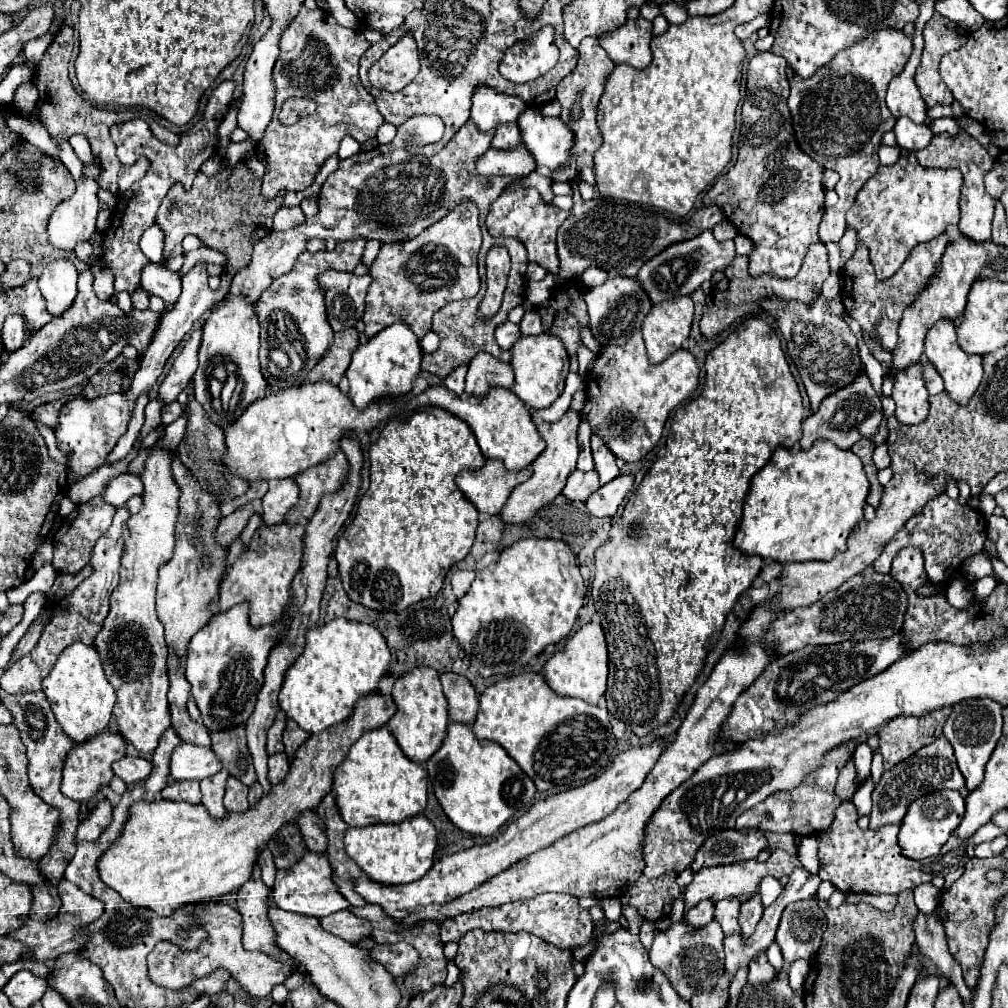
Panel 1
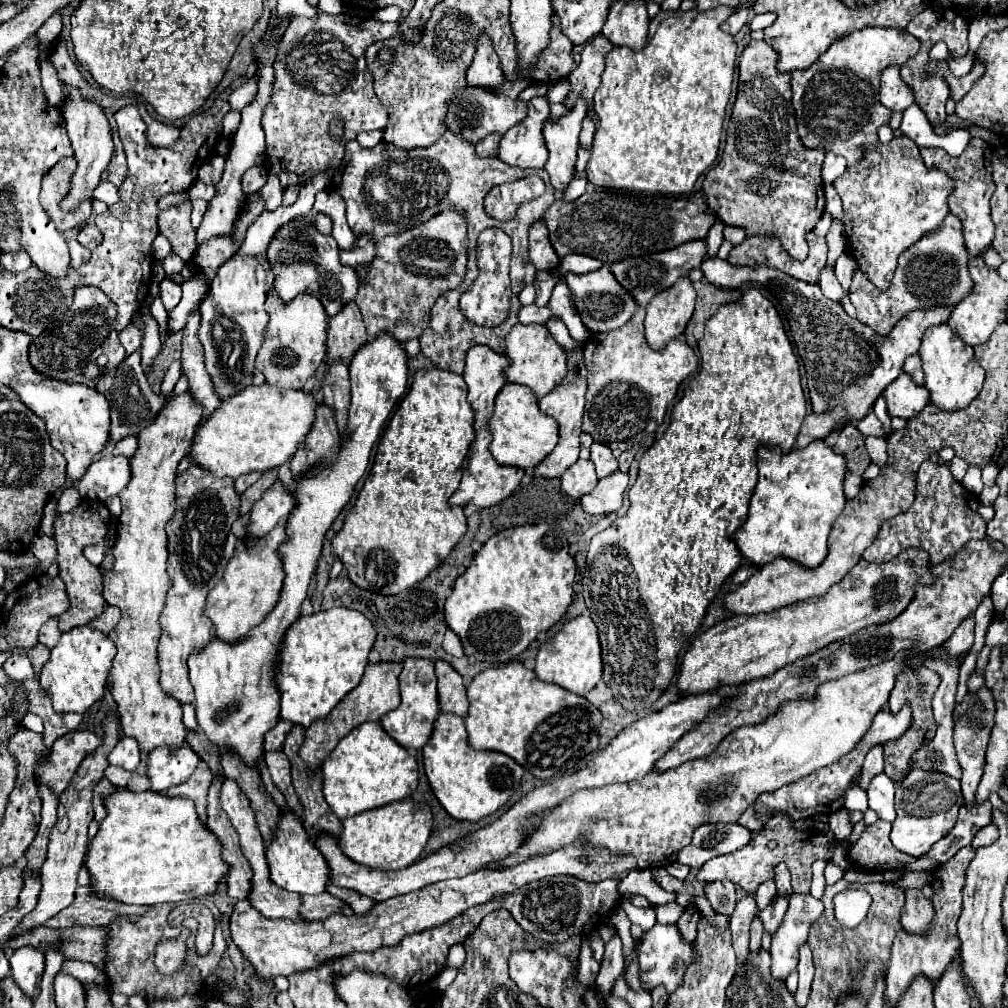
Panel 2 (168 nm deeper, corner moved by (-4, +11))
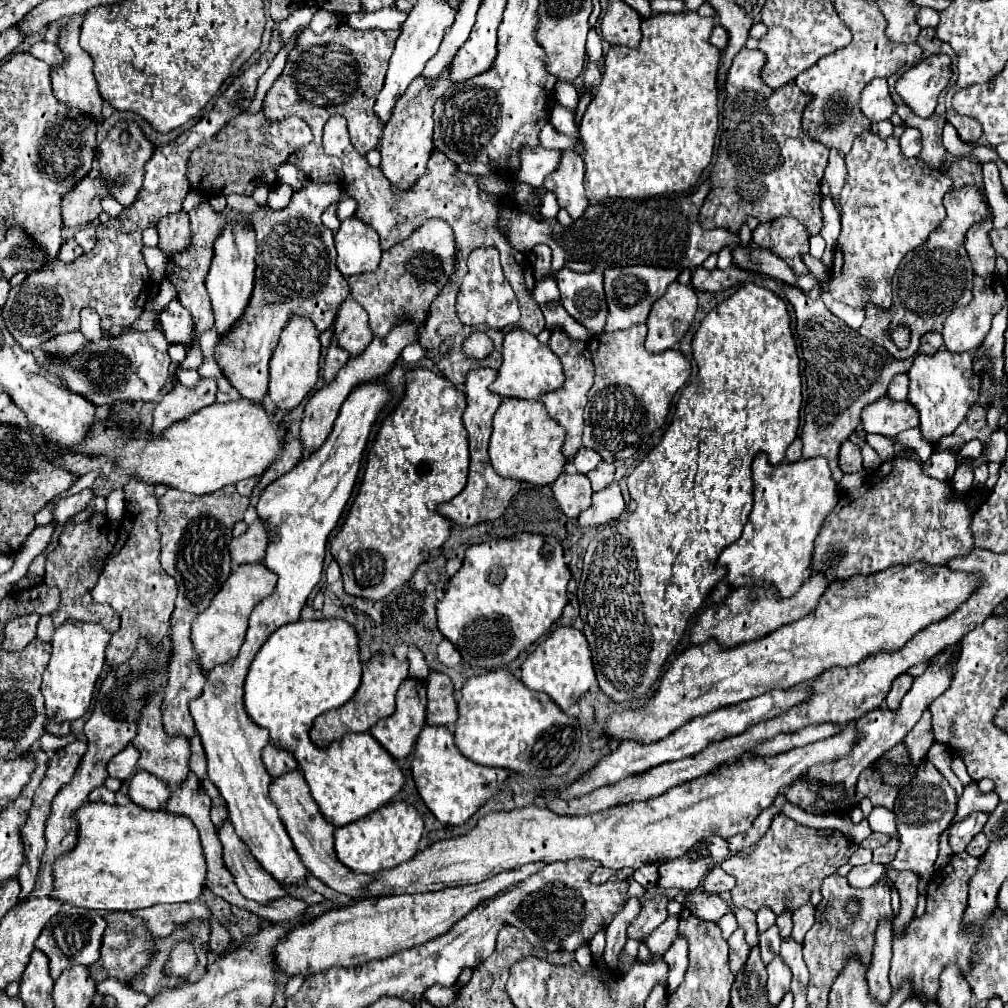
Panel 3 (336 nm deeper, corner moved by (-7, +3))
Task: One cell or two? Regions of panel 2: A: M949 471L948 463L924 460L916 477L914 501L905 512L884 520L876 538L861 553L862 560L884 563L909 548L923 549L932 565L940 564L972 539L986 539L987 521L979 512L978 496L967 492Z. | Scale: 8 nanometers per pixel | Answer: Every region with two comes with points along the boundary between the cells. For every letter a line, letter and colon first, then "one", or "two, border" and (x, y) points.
A: one

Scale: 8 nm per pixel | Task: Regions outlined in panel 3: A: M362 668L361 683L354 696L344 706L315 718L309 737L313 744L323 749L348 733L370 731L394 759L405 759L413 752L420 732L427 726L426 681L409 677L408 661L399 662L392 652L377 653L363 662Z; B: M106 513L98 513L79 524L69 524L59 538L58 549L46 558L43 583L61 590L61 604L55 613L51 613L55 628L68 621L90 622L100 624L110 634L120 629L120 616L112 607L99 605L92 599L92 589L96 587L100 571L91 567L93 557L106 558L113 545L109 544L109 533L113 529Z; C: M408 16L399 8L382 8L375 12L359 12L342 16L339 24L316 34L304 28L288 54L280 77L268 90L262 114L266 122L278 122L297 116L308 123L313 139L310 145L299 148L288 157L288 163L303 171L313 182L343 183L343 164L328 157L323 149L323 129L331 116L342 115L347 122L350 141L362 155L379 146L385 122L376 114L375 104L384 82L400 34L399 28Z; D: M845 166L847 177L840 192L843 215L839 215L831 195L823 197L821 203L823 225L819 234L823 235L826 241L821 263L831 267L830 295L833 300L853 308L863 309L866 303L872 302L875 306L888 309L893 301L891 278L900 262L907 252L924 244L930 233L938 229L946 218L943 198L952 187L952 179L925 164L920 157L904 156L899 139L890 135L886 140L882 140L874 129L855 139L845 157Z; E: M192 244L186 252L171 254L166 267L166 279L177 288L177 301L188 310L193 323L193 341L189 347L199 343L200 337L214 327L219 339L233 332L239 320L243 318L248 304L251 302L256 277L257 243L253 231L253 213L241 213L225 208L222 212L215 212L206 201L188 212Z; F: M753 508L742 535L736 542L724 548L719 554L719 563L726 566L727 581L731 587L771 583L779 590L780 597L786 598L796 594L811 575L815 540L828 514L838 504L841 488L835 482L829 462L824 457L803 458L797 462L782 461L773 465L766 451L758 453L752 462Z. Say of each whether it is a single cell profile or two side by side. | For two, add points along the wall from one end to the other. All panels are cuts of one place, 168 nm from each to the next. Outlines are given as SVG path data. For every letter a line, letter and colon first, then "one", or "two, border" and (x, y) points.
A: two, border (408, 677), (397, 688), (394, 696), (394, 710), (386, 717), (380, 719), (370, 730)
B: one
C: two, border (342, 20), (352, 28), (398, 29)
D: two, border (841, 215), (840, 231), (836, 240), (831, 267)
E: two, border (252, 229), (244, 224), (229, 223), (215, 238), (211, 264), (204, 281), (213, 326)
F: one

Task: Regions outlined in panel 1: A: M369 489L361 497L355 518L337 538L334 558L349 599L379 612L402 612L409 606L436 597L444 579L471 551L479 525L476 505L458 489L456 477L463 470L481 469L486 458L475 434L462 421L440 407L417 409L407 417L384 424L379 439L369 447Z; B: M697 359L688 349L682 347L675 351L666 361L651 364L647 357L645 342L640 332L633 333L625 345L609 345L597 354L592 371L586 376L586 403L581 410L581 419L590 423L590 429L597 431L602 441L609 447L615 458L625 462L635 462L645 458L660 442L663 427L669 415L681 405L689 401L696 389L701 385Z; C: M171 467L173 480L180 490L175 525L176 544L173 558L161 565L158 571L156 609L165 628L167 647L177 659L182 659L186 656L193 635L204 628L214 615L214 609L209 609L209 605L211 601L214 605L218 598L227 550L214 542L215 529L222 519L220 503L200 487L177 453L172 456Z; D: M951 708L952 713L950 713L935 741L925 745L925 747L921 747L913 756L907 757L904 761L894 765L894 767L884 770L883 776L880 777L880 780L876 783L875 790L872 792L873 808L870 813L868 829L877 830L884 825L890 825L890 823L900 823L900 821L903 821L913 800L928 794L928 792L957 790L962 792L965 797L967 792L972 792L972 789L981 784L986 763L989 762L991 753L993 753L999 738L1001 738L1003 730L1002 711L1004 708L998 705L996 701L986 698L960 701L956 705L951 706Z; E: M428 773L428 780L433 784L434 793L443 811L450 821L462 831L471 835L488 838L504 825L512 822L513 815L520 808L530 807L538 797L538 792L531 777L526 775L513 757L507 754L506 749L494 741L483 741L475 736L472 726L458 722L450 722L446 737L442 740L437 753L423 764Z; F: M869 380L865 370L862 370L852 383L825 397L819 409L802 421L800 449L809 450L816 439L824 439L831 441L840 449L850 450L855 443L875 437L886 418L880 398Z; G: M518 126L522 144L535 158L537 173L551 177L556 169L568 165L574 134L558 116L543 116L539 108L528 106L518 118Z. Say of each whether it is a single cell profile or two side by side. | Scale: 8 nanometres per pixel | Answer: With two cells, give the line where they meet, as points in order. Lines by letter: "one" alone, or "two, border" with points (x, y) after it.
A: one
B: one
C: one
D: two, border (939, 734), (946, 739), (953, 749), (954, 759), (965, 781), (965, 789), (967, 791)
E: one
F: one
G: one

